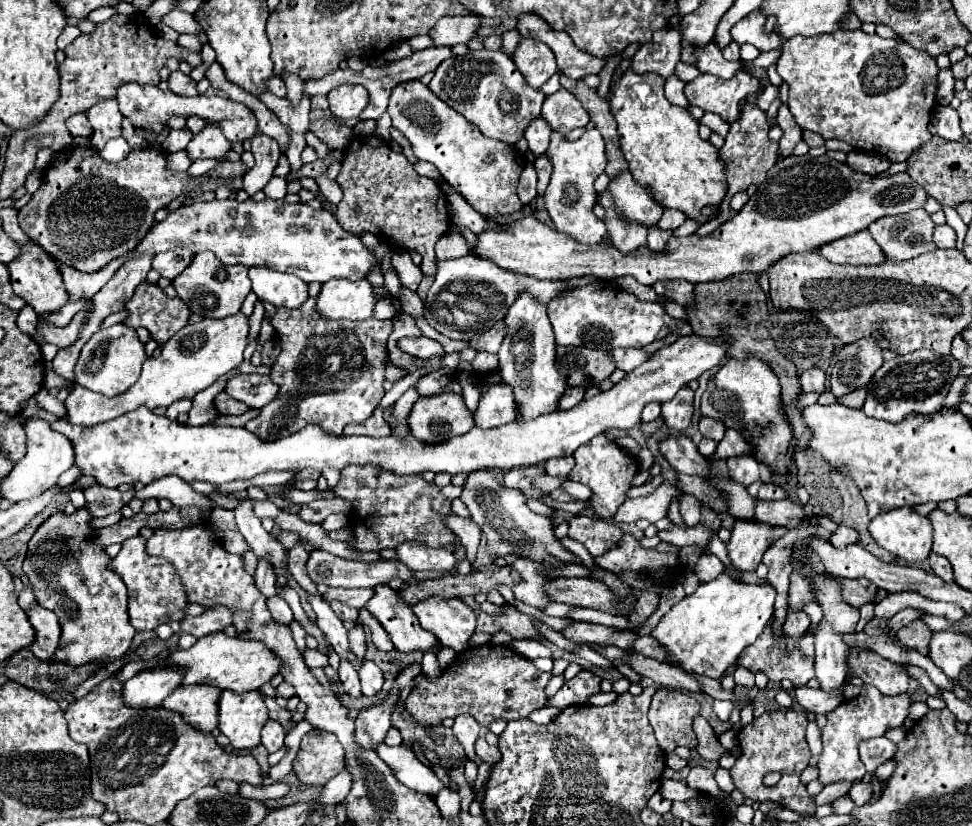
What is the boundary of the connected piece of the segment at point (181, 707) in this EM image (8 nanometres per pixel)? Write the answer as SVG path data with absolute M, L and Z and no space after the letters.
M180 685L164 707L176 711L202 733L212 733L218 725L218 699L222 689L210 685Z

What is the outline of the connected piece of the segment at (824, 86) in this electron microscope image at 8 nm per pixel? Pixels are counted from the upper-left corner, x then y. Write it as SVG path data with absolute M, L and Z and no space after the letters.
M846 29L836 31L834 35L792 37L792 39L788 39L788 41L782 43L782 55L778 59L778 73L788 83L788 107L790 107L790 111L794 115L794 121L798 123L800 129L808 129L808 131L820 133L824 139L840 139L840 141L846 141L846 143L850 143L858 151L886 155L886 157L890 157L892 163L906 161L918 147L922 147L924 143L928 143L932 139L932 135L928 131L928 123L930 123L930 111L936 105L938 65L936 65L936 61L930 55L924 55L922 51L916 51L914 47L908 47L908 43L904 43L900 39L882 39L878 35L868 35L864 31L846 31Z

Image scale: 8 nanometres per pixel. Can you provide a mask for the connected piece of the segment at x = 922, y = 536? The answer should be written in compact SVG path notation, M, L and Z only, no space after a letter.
M912 507L874 517L870 533L882 549L894 553L904 563L924 561L932 551L932 523Z

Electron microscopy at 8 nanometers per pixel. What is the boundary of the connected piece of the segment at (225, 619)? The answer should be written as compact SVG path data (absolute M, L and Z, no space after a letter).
M222 605L206 609L206 613L202 617L194 617L194 621L188 619L190 633L196 637L204 637L204 635L216 633L216 631L224 631L230 625L232 625L232 611L228 607L222 607Z

